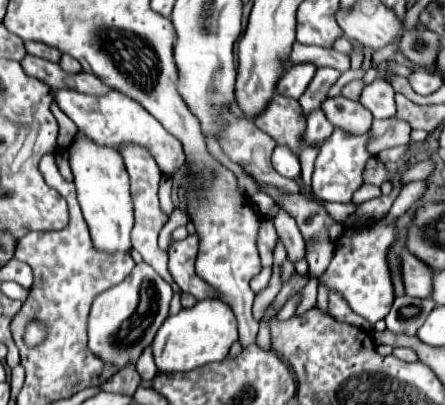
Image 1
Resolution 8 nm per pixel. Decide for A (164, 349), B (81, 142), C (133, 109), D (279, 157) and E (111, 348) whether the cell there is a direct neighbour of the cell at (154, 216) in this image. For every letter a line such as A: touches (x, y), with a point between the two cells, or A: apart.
A: apart
B: touches (130, 196)
C: touches (147, 152)
D: apart
E: touches (157, 272)

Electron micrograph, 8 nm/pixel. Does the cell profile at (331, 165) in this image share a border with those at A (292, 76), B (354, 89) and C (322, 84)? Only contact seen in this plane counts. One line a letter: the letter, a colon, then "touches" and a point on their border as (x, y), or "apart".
A: apart
B: apart
C: apart

